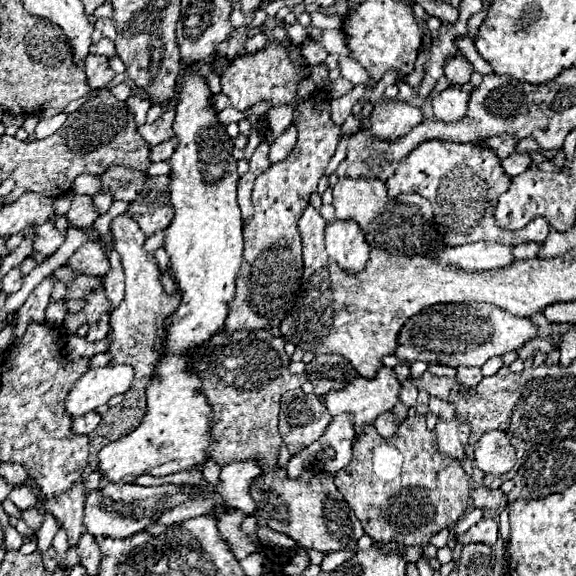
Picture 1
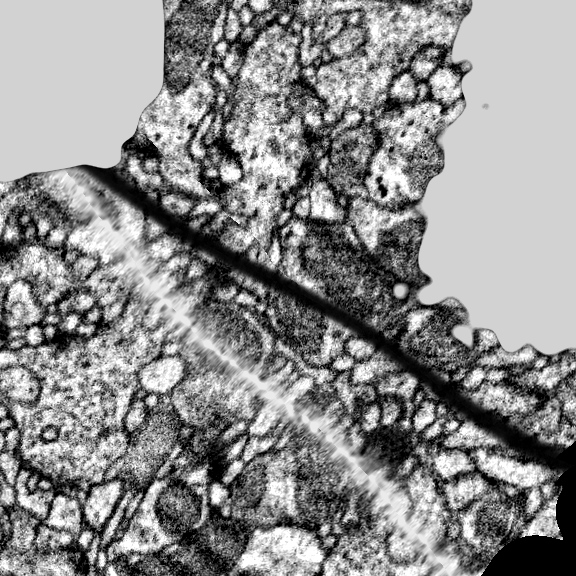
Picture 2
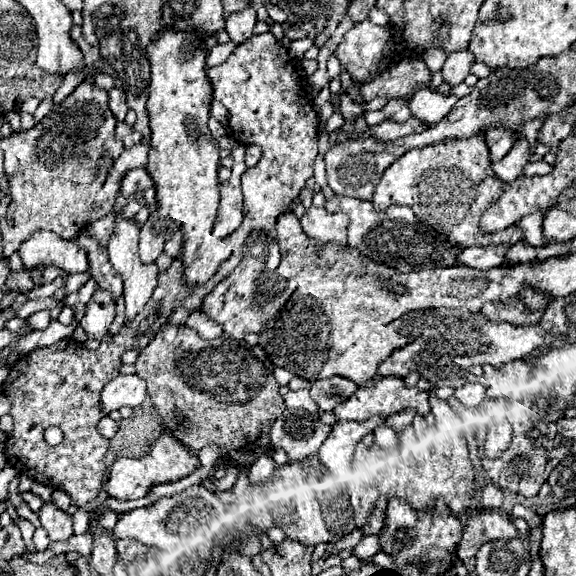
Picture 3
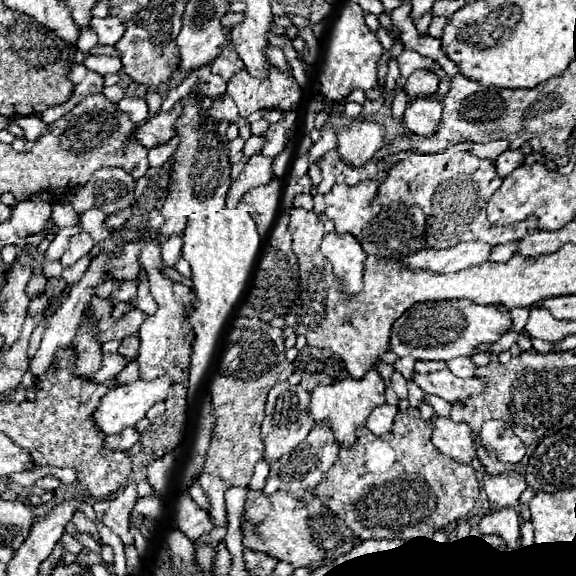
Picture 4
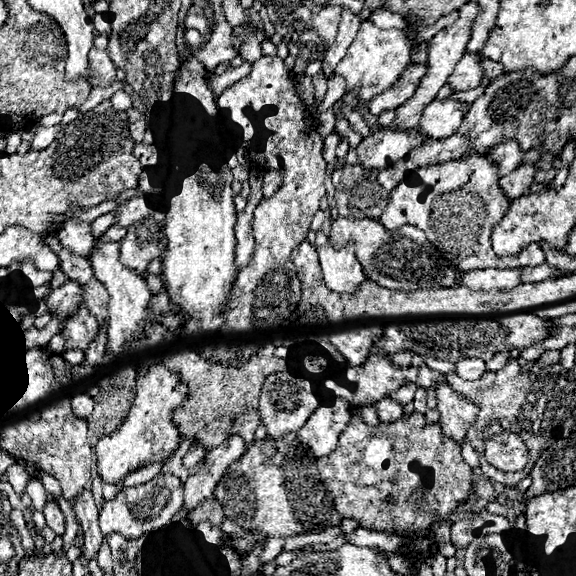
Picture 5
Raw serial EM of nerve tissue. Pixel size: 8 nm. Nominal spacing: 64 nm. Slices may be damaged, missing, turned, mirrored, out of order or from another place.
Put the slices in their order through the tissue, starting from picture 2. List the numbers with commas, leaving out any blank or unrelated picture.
2, 3, 5, 1, 4

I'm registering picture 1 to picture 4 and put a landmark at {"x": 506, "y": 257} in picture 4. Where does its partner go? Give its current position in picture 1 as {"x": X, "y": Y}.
{"x": 518, "y": 262}

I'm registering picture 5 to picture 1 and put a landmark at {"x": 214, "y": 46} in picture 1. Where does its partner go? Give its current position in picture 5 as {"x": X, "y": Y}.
{"x": 212, "y": 63}

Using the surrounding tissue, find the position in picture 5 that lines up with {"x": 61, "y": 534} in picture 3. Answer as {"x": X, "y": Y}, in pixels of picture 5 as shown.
{"x": 62, "y": 529}

